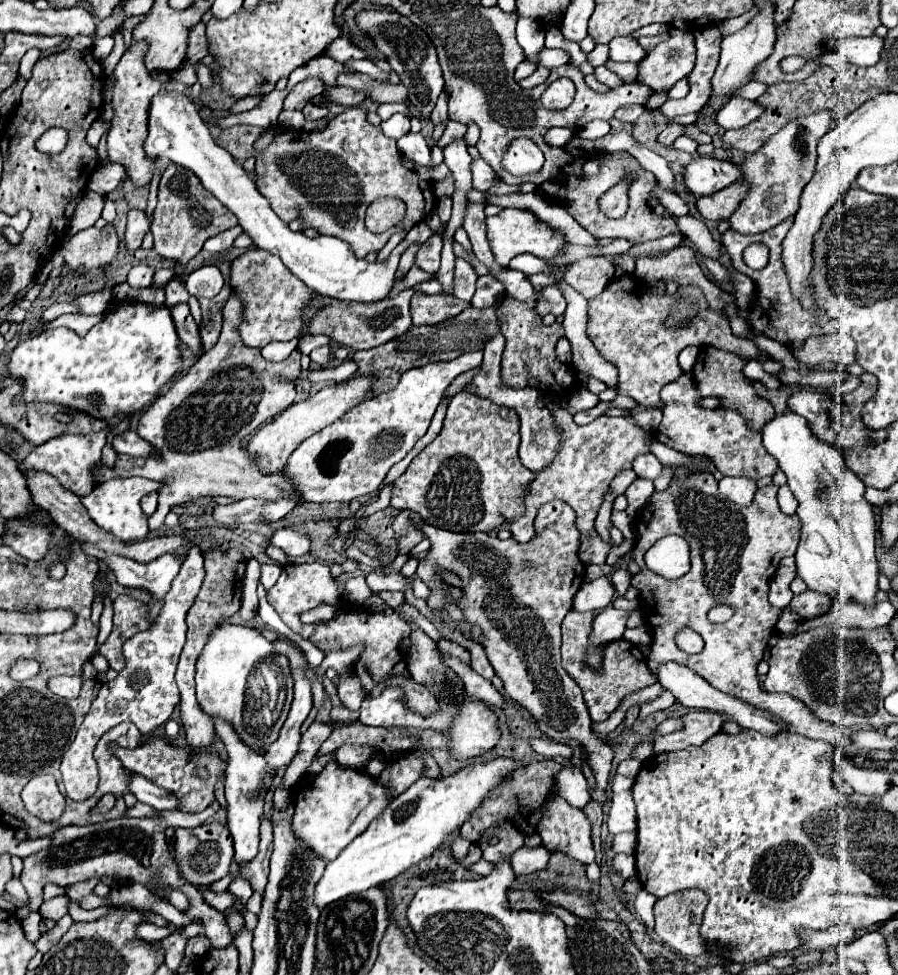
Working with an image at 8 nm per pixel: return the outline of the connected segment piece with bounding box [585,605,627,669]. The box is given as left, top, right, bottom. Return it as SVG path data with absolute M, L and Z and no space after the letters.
M607 605L601 613L597 613L597 617L593 619L593 633L591 633L591 639L589 639L591 651L585 657L585 663L591 665L591 669L593 669L593 665L597 669L603 663L603 659L601 659L603 645L623 637L625 621L627 621L627 611L619 611L611 605Z

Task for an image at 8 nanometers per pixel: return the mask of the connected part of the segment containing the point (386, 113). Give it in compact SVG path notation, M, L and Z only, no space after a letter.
M385 103L385 105L381 105L381 107L377 109L377 113L381 115L381 119L389 119L389 117L395 115L395 113L403 113L403 115L411 117L411 115L407 113L407 107L401 105L401 103Z

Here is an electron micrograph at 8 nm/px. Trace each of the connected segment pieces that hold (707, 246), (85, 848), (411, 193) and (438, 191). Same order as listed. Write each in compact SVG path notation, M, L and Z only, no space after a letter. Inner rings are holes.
M683 215L683 217L677 217L677 229L697 247L699 253L711 257L711 259L719 259L719 249L721 245L711 237L709 229L705 227L705 223L701 219L695 219L691 215Z
M215 800L211 805L201 811L195 813L193 819L189 813L181 813L181 811L159 811L155 817L143 817L143 819L129 819L129 817L119 817L119 819L111 819L111 821L103 821L103 823L95 823L95 825L67 825L57 829L55 833L49 835L51 839L51 849L47 851L39 851L35 855L29 855L23 859L23 871L21 871L21 883L29 895L29 904L27 907L17 909L18 917L25 919L33 912L39 910L39 905L43 903L43 887L47 883L59 885L59 887L67 887L73 885L77 881L87 881L87 879L99 879L103 875L113 877L115 881L119 879L121 883L147 883L155 873L159 875L159 883L161 885L175 885L177 889L181 889L183 893L187 893L187 897L191 897L191 913L187 913L189 917L201 917L201 921L205 921L205 935L211 941L213 949L225 949L231 945L231 929L227 925L227 917L211 907L207 907L207 903L203 901L203 897L199 897L199 893L195 893L195 887L185 881L185 877L181 875L171 849L167 847L167 839L165 839L165 829L167 827L197 827L201 823L205 823L211 815L215 815L219 811L219 801Z
M363 107L345 109L319 133L279 127L275 139L265 149L255 151L253 145L261 133L263 129L259 127L233 125L231 129L223 129L215 141L237 161L255 157L257 189L271 201L271 207L283 221L301 219L301 229L311 227L321 235L335 235L347 241L357 257L383 249L395 231L417 225L435 207L431 183L401 165L401 153L395 141L385 137L381 127L367 121L367 109ZM377 197L395 197L407 205L405 221L379 235L365 227L365 211Z
M445 177L441 181L435 181L435 195L441 197L441 195L453 195L455 193L455 181L453 177Z

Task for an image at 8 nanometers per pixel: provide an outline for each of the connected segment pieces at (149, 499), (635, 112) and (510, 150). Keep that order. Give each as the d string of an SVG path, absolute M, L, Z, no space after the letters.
M153 491L153 493L149 493L149 495L145 495L145 497L141 499L141 511L143 511L143 515L151 517L155 509L157 509L157 493Z
M629 105L629 107L621 107L615 112L614 117L623 122L634 124L635 119L643 113L641 105Z
M517 137L507 147L501 163L503 163L503 169L509 171L511 175L523 177L529 173L537 173L545 163L545 155L531 139Z

